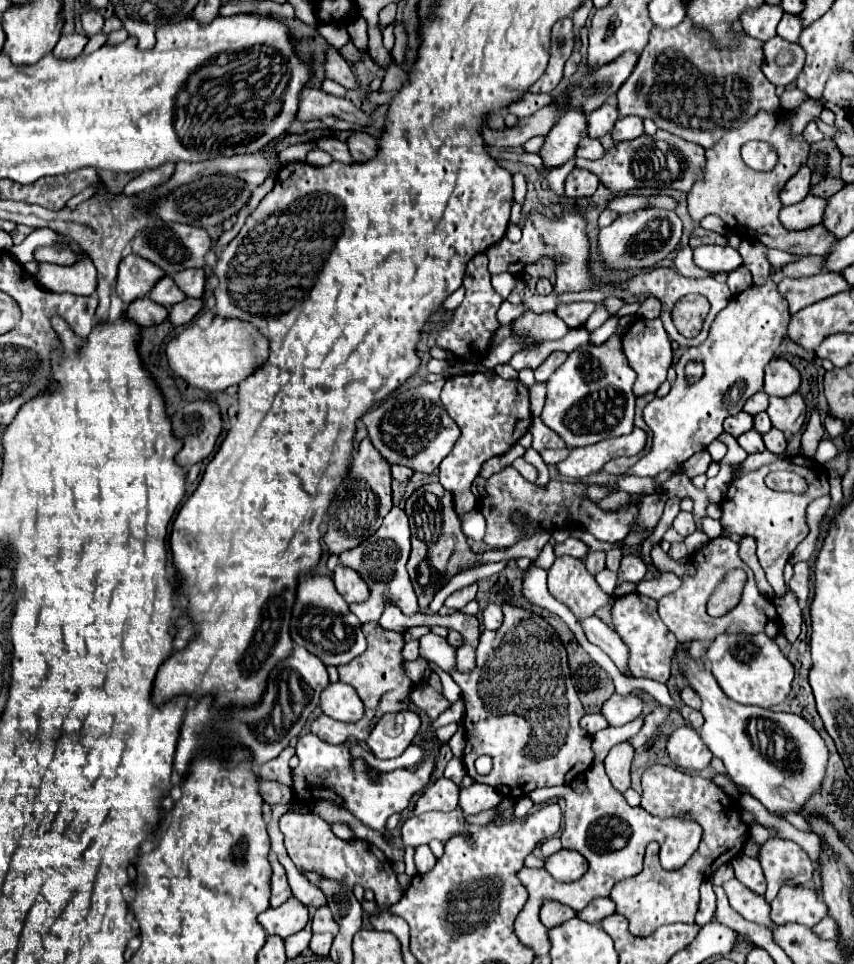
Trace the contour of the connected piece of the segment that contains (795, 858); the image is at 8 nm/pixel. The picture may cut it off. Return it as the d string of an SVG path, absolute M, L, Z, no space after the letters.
M770 837L762 843L760 859L768 889L764 893L766 901L772 901L782 885L804 885L812 879L812 861L808 855L788 839Z

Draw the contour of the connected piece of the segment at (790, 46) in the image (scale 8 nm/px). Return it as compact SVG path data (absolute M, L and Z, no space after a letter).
M772 37L764 43L764 75L774 85L792 83L804 65L804 49L798 43L784 41L782 37Z

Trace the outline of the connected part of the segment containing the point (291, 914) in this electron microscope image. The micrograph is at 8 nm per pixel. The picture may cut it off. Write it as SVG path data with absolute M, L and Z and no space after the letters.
M294 897L284 901L284 905L268 907L264 913L258 915L258 921L266 929L266 933L280 935L282 939L286 939L296 931L302 931L308 919L310 919L308 909Z

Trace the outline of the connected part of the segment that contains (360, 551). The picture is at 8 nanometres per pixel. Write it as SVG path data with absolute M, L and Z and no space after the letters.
M392 507L390 513L384 517L380 529L376 533L372 533L372 537L368 537L366 541L362 541L358 545L358 549L346 549L340 555L340 565L344 567L352 567L360 573L360 577L364 577L368 589L370 589L370 597L366 603L362 603L362 609L352 609L352 613L362 621L378 621L380 615L384 613L386 603L394 603L396 607L400 607L400 611L404 615L416 615L418 613L418 599L416 593L412 589L408 571L406 571L406 563L410 557L410 525L408 525L408 517L404 513L404 509L400 507Z

